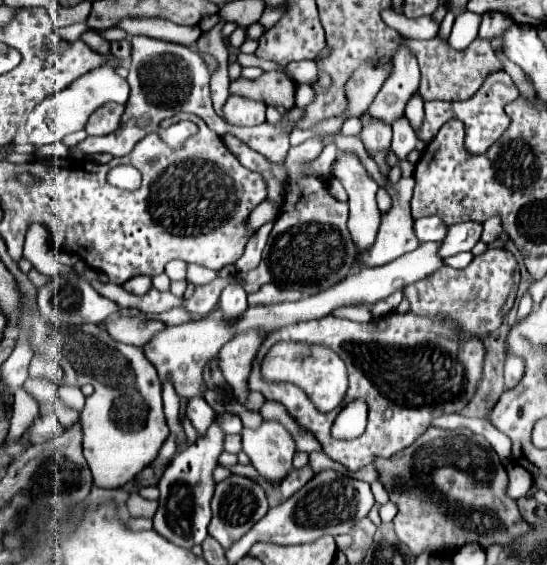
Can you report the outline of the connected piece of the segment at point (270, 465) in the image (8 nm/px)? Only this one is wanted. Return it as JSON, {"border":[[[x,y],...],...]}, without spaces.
{"border":[[[267,421],[257,429],[243,429],[243,451],[249,455],[251,465],[273,485],[287,475],[295,453],[295,439],[291,431],[279,421]]]}

